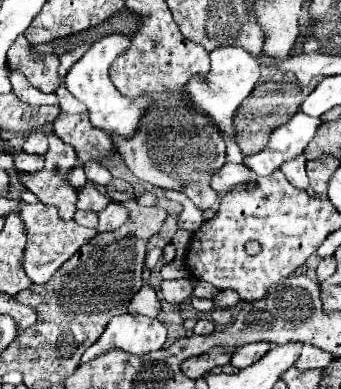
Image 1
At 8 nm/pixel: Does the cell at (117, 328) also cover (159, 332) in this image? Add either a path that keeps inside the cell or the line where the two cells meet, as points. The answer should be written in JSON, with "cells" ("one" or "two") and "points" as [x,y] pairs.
{"cells":"one","points":[[139,336]]}

